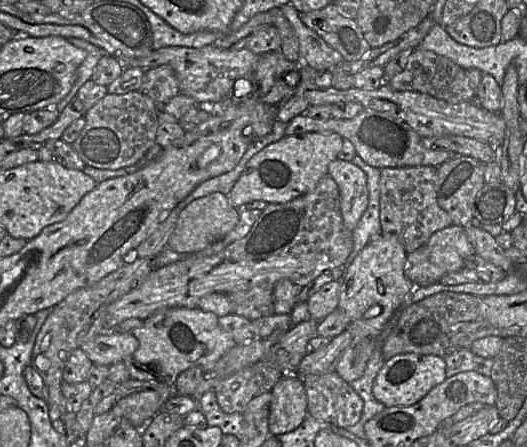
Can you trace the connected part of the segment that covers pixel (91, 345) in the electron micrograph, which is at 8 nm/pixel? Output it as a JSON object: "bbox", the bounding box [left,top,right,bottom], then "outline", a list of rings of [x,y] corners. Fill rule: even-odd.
{"bbox":[80,332,139,366],"outline":[[[113,332],[93,337],[84,342],[80,349],[93,364],[110,366],[132,356],[138,347],[139,341],[131,332]]]}

